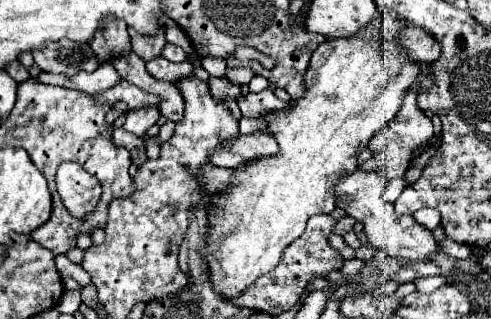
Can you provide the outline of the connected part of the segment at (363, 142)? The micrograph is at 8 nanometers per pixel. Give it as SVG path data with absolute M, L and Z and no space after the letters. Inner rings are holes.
M379 16L377 20L371 20L369 24L365 24L363 28L359 28L355 34L351 36L343 36L343 38L333 38L333 40L325 40L323 44L319 44L319 48L313 52L309 68L305 72L305 84L307 84L307 92L303 98L299 98L289 112L271 112L269 116L265 116L265 120L269 122L269 132L275 136L279 148L281 148L281 156L271 156L269 160L261 160L257 164L245 164L245 168L237 168L235 170L235 182L229 184L225 190L219 192L219 198L215 200L217 210L215 214L209 216L209 240L207 240L207 248L205 248L205 260L209 262L209 278L213 288L217 290L219 296L223 298L231 298L231 296L239 296L239 292L243 292L245 286L249 286L253 280L257 280L259 276L263 276L265 272L273 270L281 258L281 252L289 246L289 242L293 242L297 236L301 236L301 232L305 230L307 220L311 218L311 214L329 214L335 208L335 186L343 176L349 176L357 170L357 154L361 150L367 148L369 140L383 128L389 124L389 120L395 118L397 110L403 104L403 98L407 96L407 92L417 84L417 80L423 74L423 64L419 60L413 60L399 44L399 36L401 30L407 28L407 22L395 18L395 16ZM381 48L389 50L387 54L381 52Z

